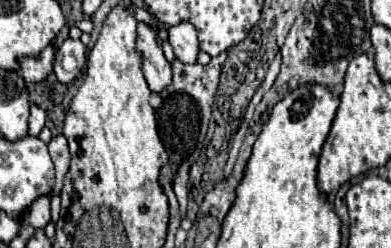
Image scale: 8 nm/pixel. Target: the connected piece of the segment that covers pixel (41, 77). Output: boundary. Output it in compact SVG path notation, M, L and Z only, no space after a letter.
M50 44L50 46L44 48L44 52L40 56L20 60L18 74L24 76L26 82L44 82L46 76L52 72L54 54L56 54L56 48Z

